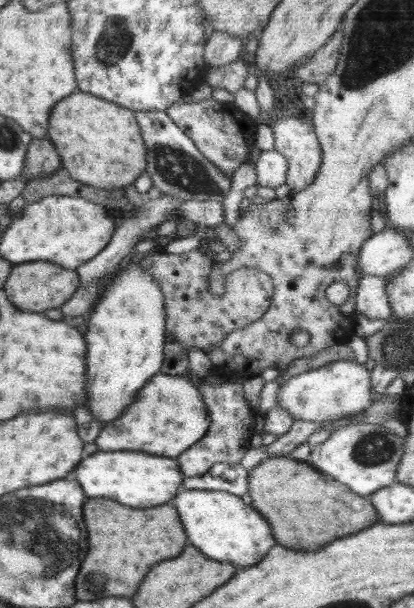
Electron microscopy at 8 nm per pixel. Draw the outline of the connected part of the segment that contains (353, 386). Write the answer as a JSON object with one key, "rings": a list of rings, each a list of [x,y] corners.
{"rings":[[[356,360],[336,361],[324,367],[306,371],[302,375],[296,375],[288,379],[284,385],[280,385],[277,393],[277,405],[286,408],[295,420],[306,422],[322,423],[361,413],[372,403],[370,370],[364,363]]]}

